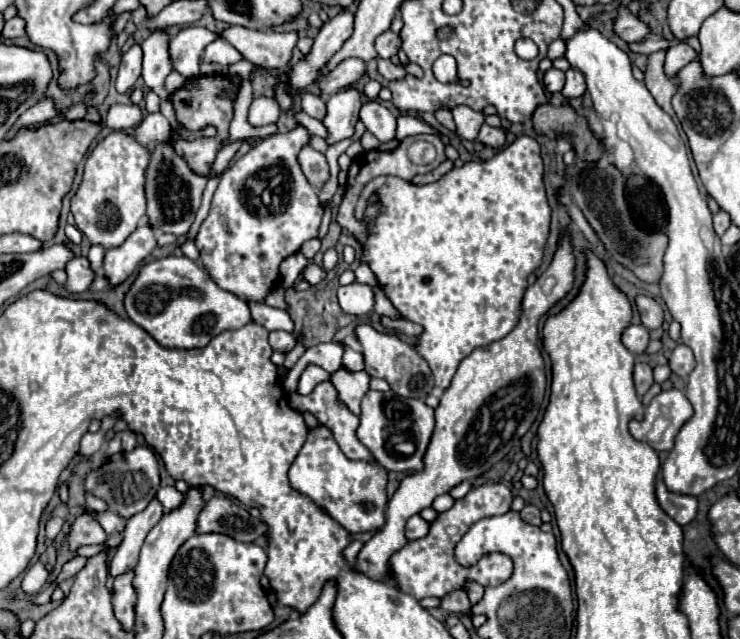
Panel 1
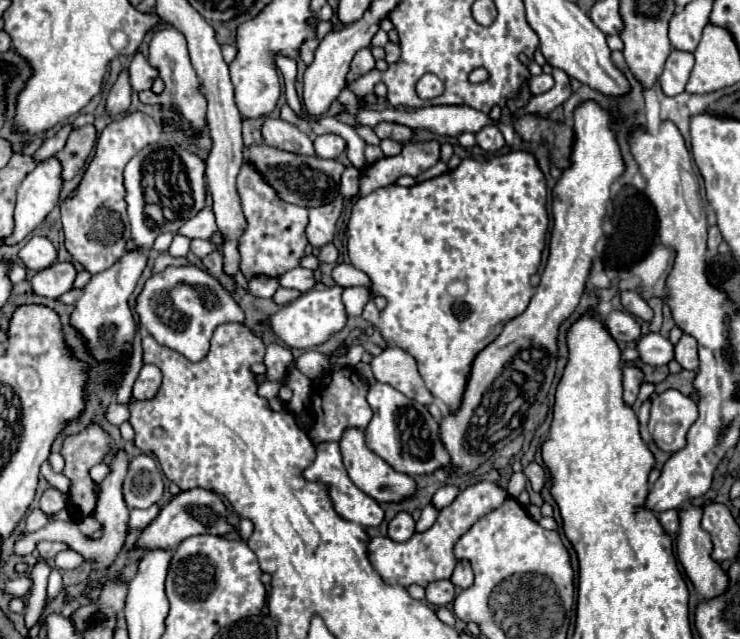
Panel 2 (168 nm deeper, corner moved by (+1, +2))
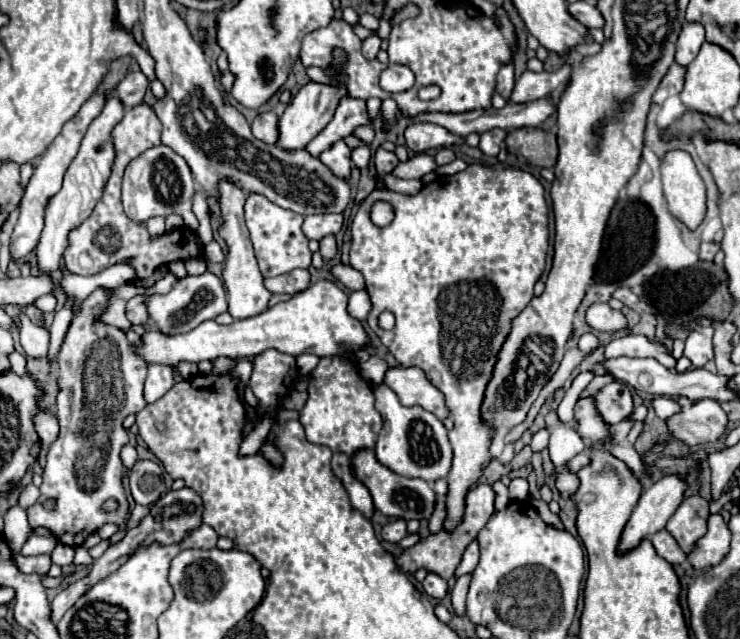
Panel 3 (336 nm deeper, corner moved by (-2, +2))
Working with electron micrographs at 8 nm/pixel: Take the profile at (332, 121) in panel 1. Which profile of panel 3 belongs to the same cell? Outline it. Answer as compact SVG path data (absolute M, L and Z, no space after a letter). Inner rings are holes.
M340 140L336 142L330 150L322 152L320 162L326 164L330 168L330 172L334 172L334 176L348 180L350 178L350 170L352 170L352 160L350 160L350 148Z

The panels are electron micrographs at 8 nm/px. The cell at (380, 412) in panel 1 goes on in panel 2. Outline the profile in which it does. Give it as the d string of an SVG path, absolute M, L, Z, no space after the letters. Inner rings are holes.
M381 382L369 388L367 402L373 408L373 418L365 428L365 444L369 450L381 456L393 470L413 476L431 474L449 464L449 454L445 452L439 438L437 420L423 404L403 396L393 386Z

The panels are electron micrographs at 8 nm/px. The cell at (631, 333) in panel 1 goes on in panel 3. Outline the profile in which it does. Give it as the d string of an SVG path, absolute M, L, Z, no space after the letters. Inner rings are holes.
M596 302L586 310L586 324L594 330L618 332L626 328L626 318L620 310L610 308L606 302Z

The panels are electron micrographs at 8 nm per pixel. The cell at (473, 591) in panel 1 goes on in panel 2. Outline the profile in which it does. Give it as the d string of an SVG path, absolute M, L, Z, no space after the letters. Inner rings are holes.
M459 562L457 568L455 568L455 572L453 572L453 576L451 576L451 582L455 586L463 588L463 590L469 588L473 584L473 570L471 570L471 566L467 562Z

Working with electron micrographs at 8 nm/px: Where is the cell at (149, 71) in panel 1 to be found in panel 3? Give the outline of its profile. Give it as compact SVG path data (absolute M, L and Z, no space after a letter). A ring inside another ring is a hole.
M140 70L138 72L128 72L126 78L116 86L116 96L124 104L124 108L134 108L142 102L148 86L150 86L150 82Z

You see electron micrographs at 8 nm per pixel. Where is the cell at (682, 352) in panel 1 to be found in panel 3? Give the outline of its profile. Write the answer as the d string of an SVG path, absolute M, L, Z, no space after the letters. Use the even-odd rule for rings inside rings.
M692 330L686 338L686 348L684 348L684 356L690 358L690 362L694 364L694 368L704 366L708 360L714 358L714 344L712 338L700 330Z

